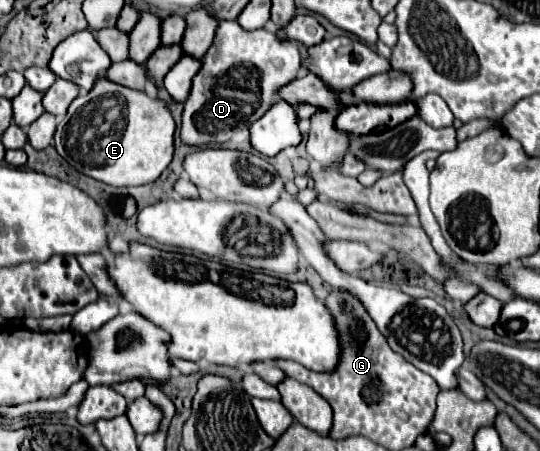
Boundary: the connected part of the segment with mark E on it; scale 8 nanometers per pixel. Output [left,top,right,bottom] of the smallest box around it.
[54,77,176,187]

